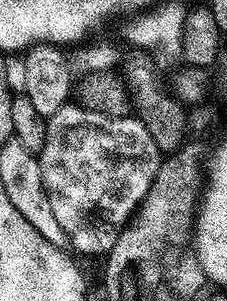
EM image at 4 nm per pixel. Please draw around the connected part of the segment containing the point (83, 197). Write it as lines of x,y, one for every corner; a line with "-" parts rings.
69,103
63,105
58,111
54,111
52,117
47,118
48,126
46,127
46,143
42,143
42,151
38,154
40,170
42,171
42,183
46,195
50,199
50,211
54,211
54,219
58,219
63,236
68,236
68,241
80,253
85,253
88,257
103,258
114,247
114,243
118,239
118,235
124,230
124,226
128,224
133,213
142,203
142,199
146,195
146,191
150,191
150,183
154,183
154,175
158,171
162,160
162,150
156,146
154,139
150,135
150,131
146,131
146,127
140,118
135,115
126,117
104,117
101,113
95,113
89,109
84,109
78,103

